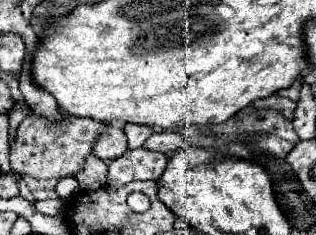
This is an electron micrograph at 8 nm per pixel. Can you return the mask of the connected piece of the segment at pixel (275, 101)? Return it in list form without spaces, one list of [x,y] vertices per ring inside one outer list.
[[[271,94],[269,98],[263,98],[263,100],[255,100],[253,102],[255,108],[275,108],[279,112],[283,112],[287,118],[293,118],[293,110],[295,110],[295,102],[279,96],[279,94]]]

